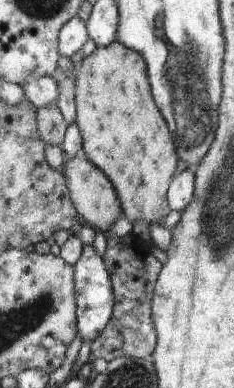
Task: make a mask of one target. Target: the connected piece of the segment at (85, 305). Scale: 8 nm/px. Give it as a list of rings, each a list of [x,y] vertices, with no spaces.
[[[84,245],[81,256],[73,266],[75,270],[75,283],[77,290],[78,318],[82,342],[93,342],[112,315],[114,307],[114,292],[104,260],[97,254],[93,245]]]

